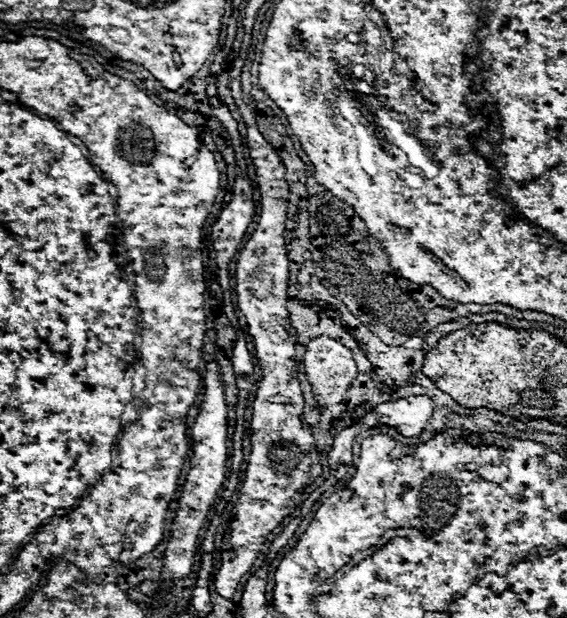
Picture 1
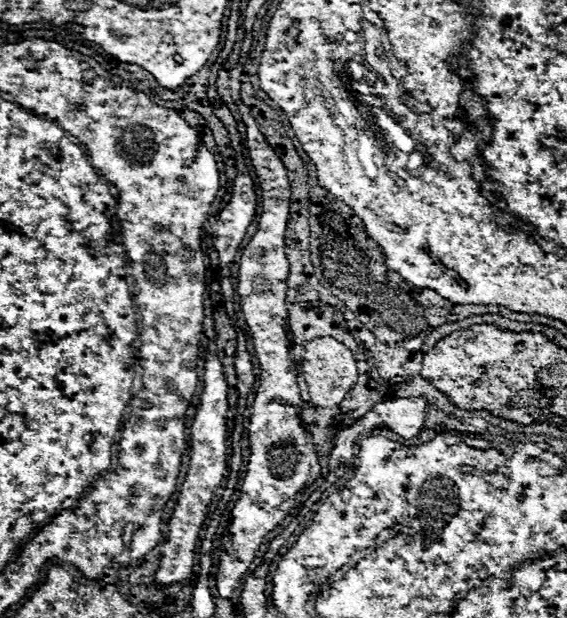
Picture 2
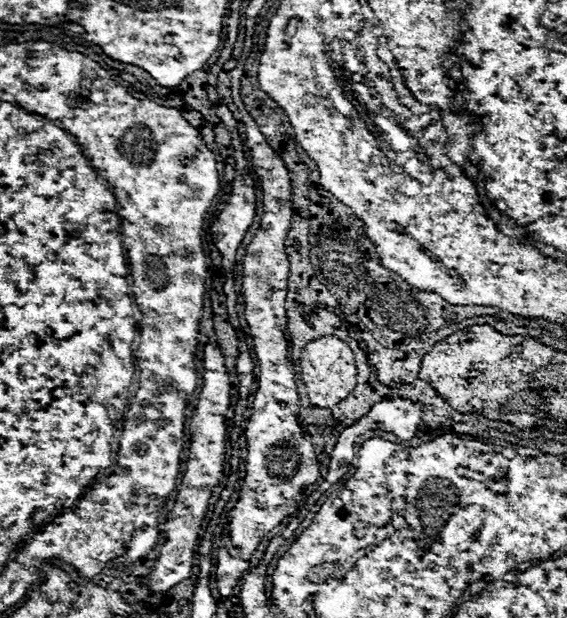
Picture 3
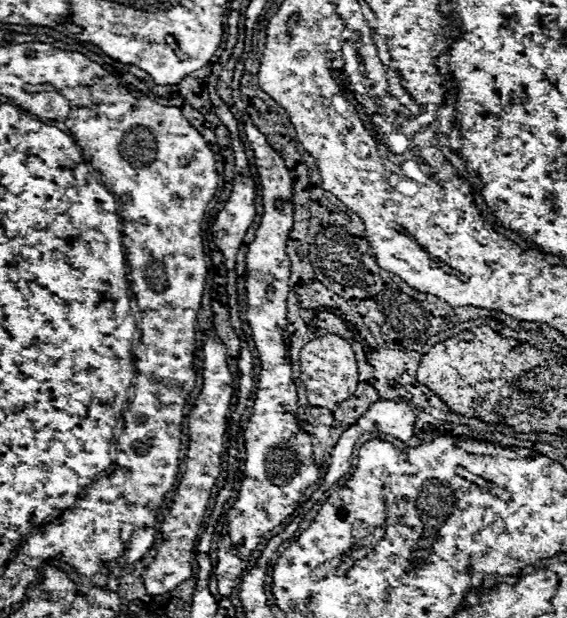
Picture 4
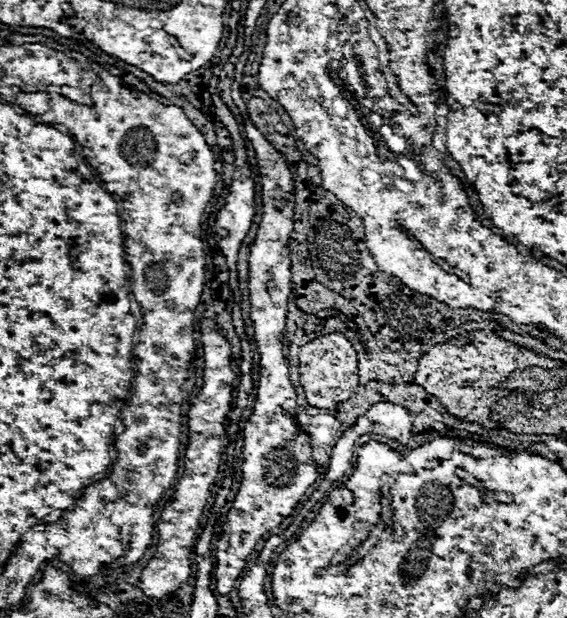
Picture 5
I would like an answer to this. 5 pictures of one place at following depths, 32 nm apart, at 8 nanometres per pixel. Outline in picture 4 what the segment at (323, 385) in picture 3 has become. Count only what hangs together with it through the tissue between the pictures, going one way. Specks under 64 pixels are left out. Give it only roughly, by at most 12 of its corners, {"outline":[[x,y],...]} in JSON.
{"outline":[[326,334],[300,350],[310,406],[332,410],[358,386],[352,346]]}

